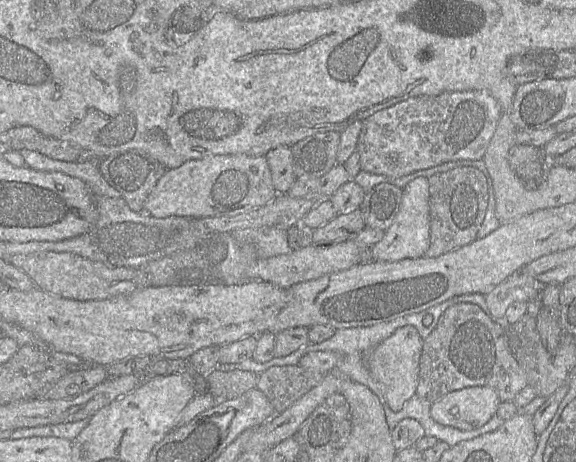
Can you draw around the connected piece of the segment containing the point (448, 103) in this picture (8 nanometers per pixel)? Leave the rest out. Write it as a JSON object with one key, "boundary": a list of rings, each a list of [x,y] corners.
{"boundary":[[[485,90],[408,98],[362,121],[356,145],[360,168],[373,174],[399,178],[449,161],[483,159],[501,115],[498,102]]]}

